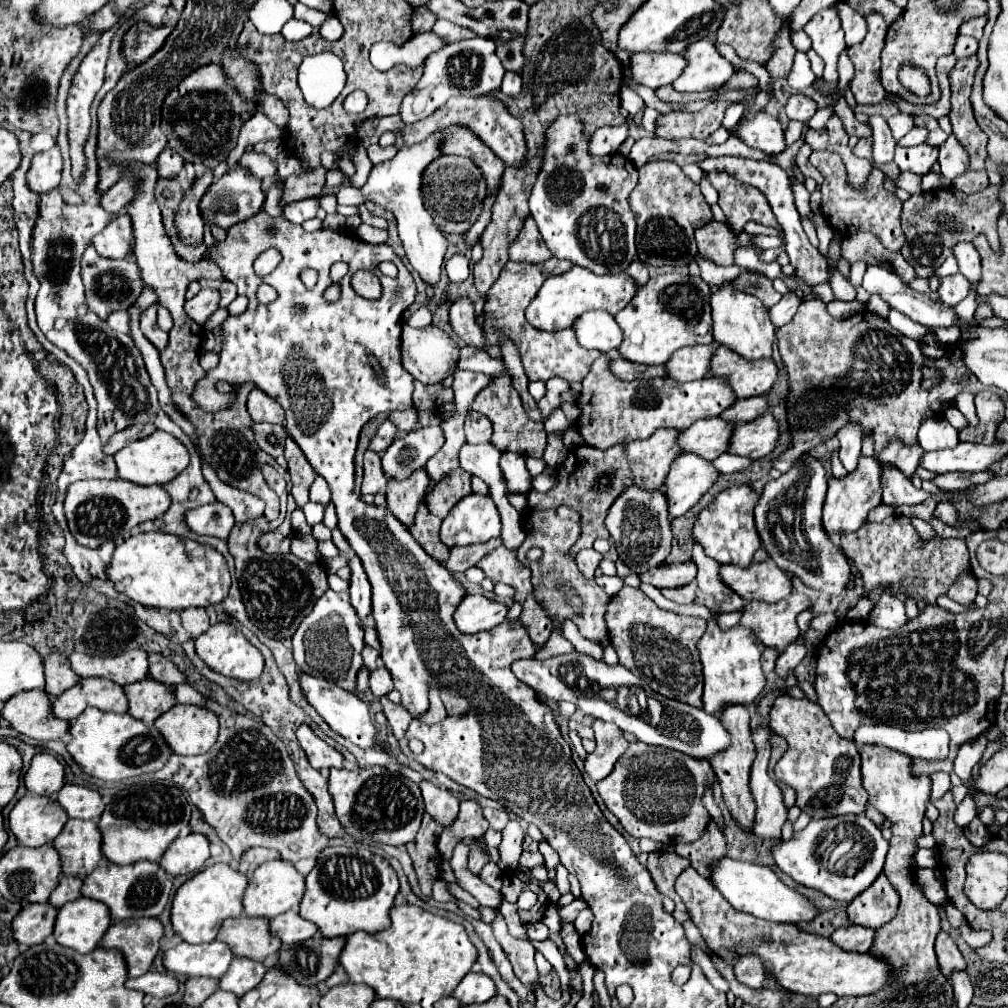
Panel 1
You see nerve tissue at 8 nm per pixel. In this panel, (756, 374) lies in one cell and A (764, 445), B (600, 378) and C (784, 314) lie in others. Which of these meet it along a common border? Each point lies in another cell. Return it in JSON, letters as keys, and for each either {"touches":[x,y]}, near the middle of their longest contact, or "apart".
{"A":"apart","B":{"touches":[728,381]},"C":"apart"}

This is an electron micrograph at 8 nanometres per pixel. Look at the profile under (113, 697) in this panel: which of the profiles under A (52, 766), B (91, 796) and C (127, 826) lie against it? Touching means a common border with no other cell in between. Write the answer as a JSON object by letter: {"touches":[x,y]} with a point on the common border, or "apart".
{"A":"apart","B":"apart","C":"apart"}

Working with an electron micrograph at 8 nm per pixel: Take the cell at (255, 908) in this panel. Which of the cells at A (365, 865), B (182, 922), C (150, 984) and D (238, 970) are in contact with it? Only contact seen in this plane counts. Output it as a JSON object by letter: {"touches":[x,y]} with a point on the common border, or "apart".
{"A":{"touches":[304,893]},"B":{"touches":[243,895]},"C":"apart","D":"apart"}

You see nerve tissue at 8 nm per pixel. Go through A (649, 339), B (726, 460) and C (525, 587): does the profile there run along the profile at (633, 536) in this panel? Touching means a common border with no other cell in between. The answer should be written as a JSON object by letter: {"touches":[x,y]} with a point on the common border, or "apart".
{"A":"apart","B":"apart","C":"apart"}

